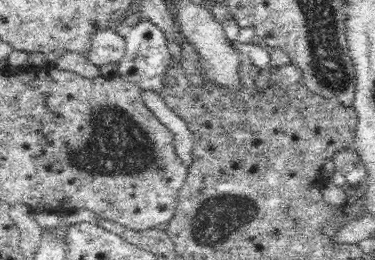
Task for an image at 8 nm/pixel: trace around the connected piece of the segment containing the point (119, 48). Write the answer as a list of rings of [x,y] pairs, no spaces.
[[[114,28],[96,32],[91,38],[91,48],[86,54],[90,63],[99,68],[111,63],[119,63],[125,56],[124,33]]]

